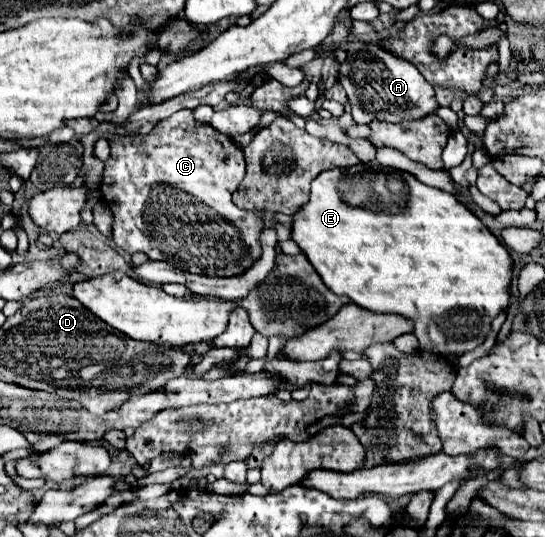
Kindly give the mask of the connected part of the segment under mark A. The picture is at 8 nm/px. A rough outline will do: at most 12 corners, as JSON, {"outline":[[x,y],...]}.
{"outline":[[349,43],[339,69],[355,123],[437,113],[409,61]]}

